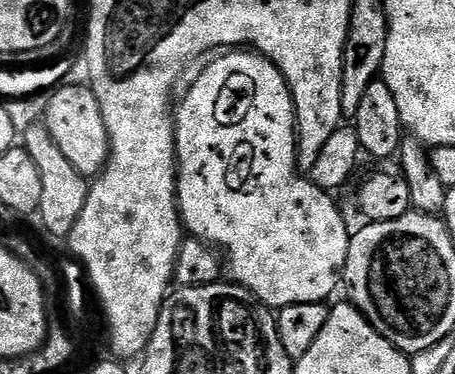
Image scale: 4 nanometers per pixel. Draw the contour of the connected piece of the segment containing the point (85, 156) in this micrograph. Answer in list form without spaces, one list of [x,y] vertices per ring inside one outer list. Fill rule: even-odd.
[[[89,85],[65,86],[55,89],[49,95],[51,98],[46,106],[44,125],[48,128],[52,140],[56,140],[56,148],[64,152],[72,168],[76,168],[76,172],[80,172],[83,178],[93,180],[101,174],[102,169],[106,167],[106,161],[110,158],[108,128],[104,128],[100,104]]]

